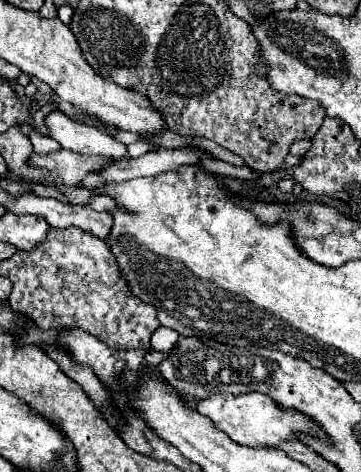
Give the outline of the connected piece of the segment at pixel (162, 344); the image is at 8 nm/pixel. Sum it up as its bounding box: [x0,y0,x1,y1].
[151,327,179,351]

